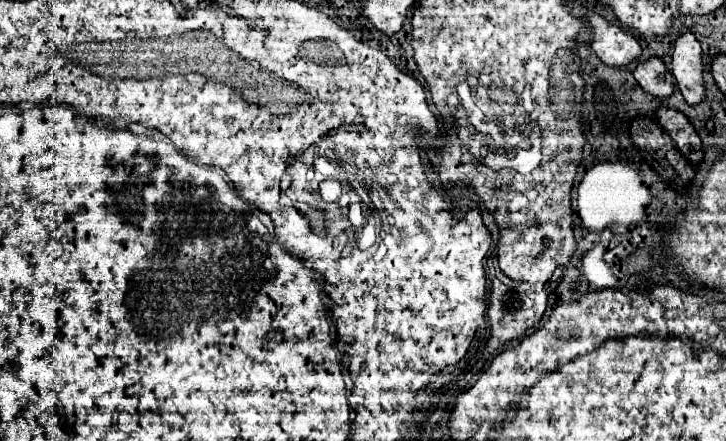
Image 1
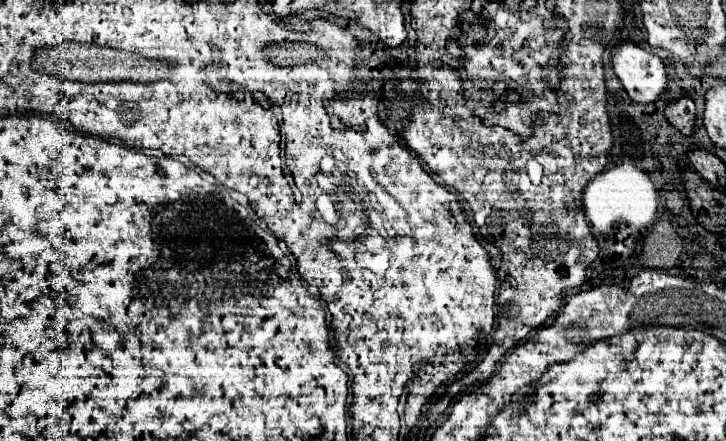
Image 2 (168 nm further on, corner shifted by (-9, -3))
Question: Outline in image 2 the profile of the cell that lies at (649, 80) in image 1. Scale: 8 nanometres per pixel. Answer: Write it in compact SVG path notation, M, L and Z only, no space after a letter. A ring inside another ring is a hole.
M682 97L674 103L668 103L666 105L666 117L668 121L678 129L682 131L686 137L692 137L694 135L694 119L696 119L696 107L694 107L694 101L688 99L688 97Z

